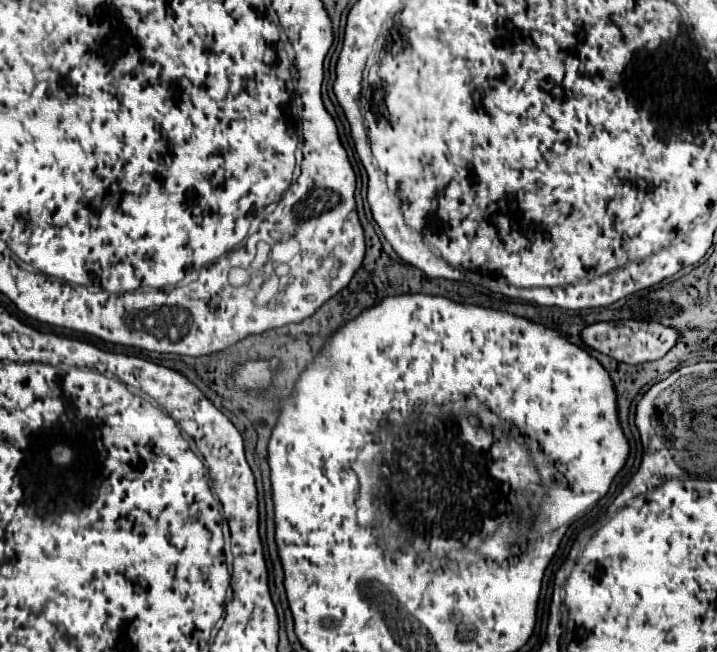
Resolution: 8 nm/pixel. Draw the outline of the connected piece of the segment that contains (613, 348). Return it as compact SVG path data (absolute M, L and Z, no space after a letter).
M618 320L618 322L598 322L586 326L580 334L582 342L588 348L594 348L618 362L626 364L642 364L662 358L678 340L678 332L674 328L666 328L658 322L642 322L642 320Z

